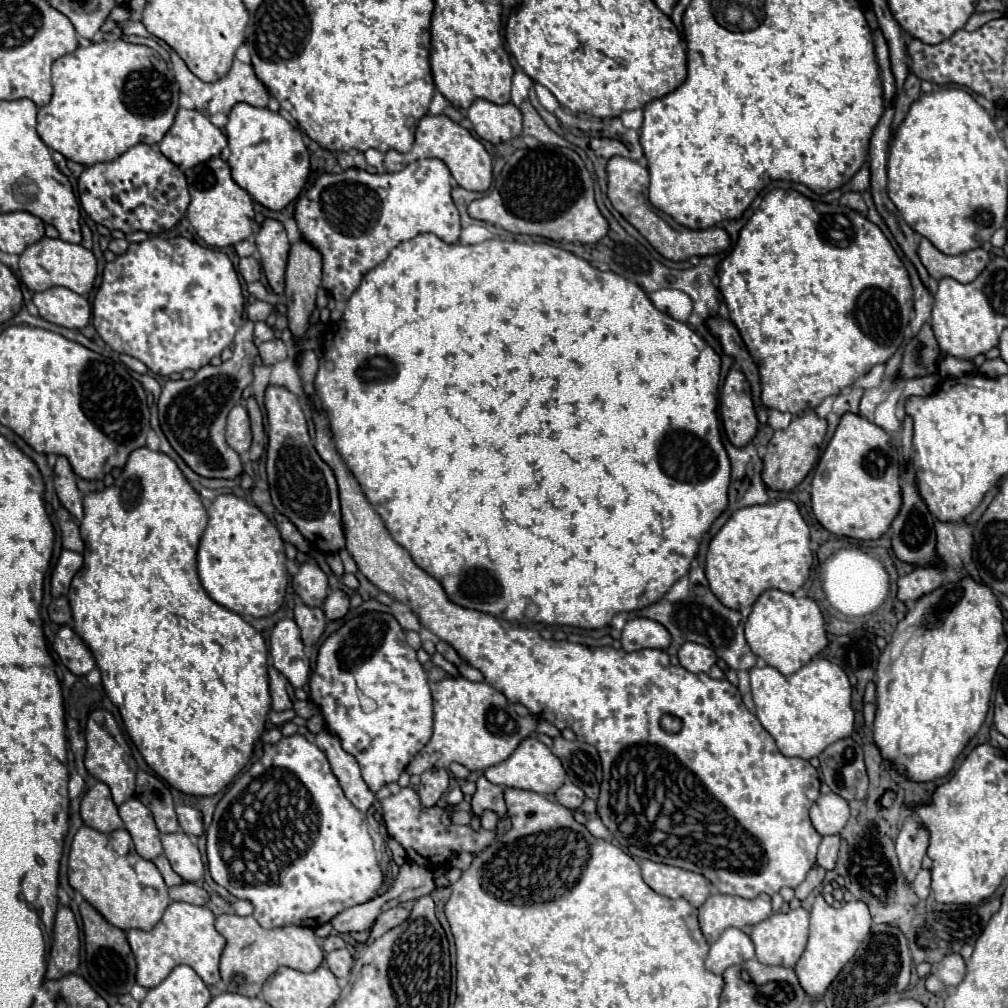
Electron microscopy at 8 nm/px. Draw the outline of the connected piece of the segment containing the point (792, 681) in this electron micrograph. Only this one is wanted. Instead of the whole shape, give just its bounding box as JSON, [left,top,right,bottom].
[750,658,854,758]

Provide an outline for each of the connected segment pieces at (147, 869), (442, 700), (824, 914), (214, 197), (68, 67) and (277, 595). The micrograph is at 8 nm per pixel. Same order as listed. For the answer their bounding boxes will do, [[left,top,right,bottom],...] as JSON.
[[68,826,170,932],[408,668,536,774],[796,894,872,1000],[186,156,256,248],[38,40,178,166],[198,494,288,616]]

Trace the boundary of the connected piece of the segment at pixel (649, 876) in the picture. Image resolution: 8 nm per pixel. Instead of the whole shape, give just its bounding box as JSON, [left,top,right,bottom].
[640,860,710,908]

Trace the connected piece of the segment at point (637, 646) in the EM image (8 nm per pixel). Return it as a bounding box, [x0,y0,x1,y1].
[620,618,670,652]

